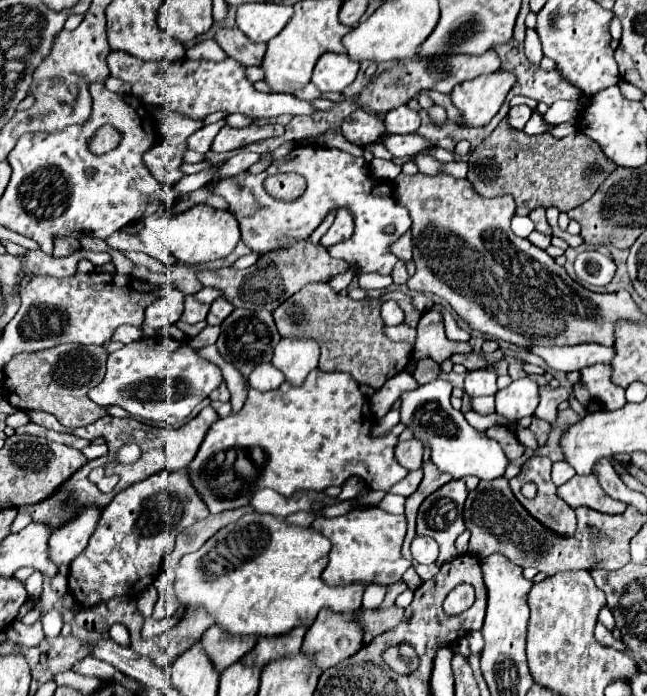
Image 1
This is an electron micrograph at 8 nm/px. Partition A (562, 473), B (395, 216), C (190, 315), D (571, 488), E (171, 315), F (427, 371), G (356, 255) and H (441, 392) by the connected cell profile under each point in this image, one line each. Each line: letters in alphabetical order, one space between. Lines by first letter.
A
B G
C
D
E
F
H

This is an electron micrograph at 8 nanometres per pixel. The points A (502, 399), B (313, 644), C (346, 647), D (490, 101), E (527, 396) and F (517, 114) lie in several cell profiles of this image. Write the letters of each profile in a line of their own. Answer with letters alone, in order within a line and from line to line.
A E
B C
D
F

